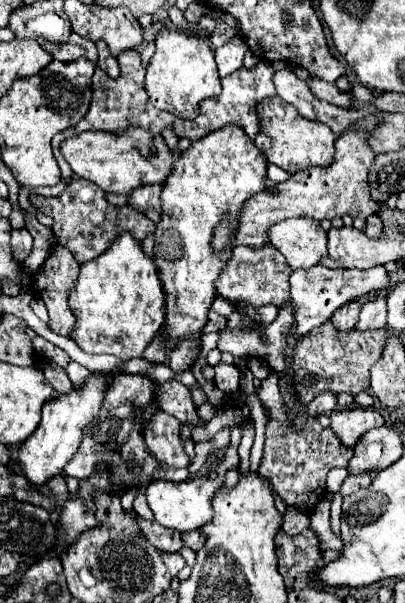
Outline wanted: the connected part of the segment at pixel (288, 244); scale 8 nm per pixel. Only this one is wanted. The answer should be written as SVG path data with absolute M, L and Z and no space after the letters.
M288 218L278 222L268 230L268 236L292 270L312 268L328 258L326 232L312 218Z

